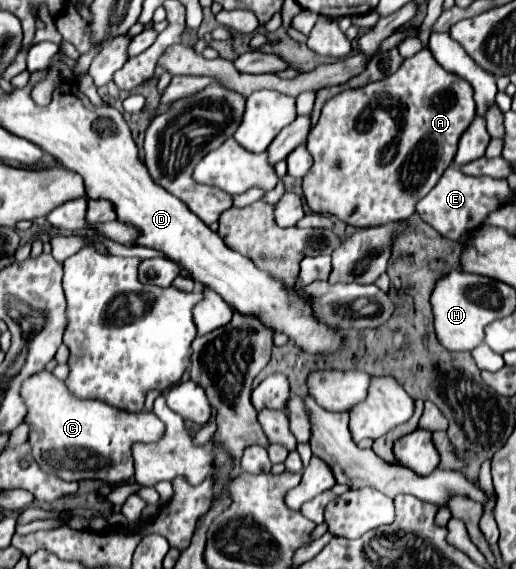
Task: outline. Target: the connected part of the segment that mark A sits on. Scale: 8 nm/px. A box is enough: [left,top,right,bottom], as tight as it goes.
[303,48,475,228]

